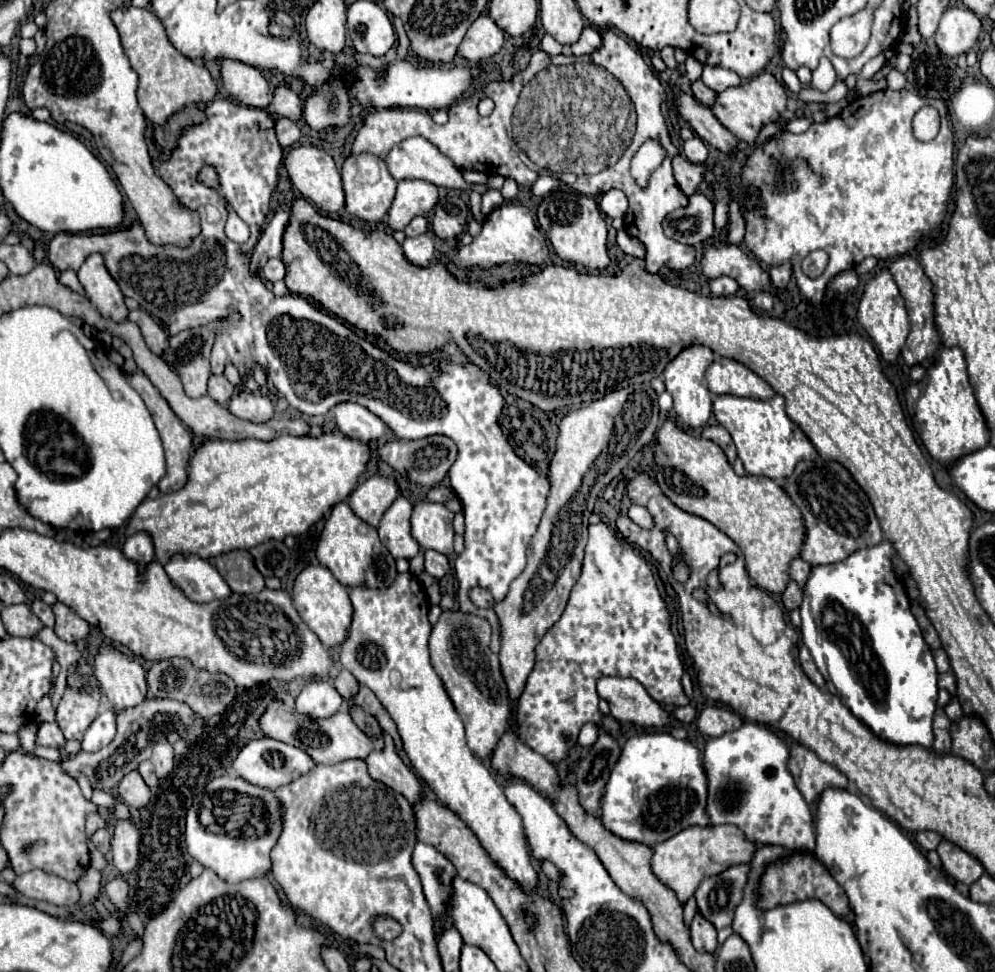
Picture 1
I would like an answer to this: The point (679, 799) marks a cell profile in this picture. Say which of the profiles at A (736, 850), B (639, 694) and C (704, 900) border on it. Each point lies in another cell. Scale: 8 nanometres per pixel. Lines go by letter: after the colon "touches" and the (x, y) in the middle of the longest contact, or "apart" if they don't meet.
A: touches (681, 830)
B: touches (654, 730)
C: apart

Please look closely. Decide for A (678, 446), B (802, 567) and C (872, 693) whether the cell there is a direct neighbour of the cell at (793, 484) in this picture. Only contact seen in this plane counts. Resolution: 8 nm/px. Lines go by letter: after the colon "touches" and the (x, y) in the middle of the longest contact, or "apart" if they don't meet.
A: touches (800, 514)
B: touches (805, 560)
C: touches (847, 555)

